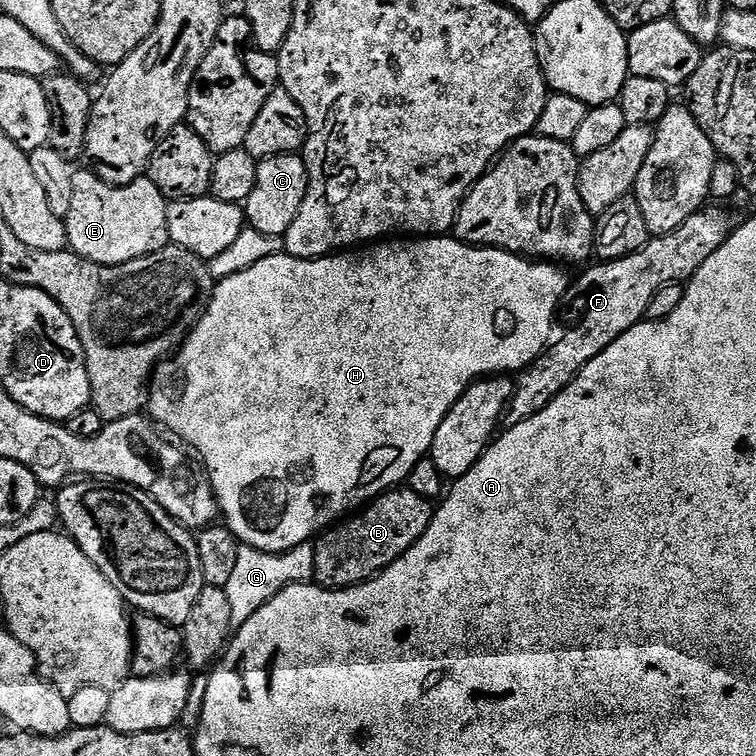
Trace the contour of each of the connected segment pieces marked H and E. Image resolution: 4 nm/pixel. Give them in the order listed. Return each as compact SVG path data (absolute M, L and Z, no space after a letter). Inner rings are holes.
M448 234L427 238L392 238L387 242L376 242L371 246L361 247L359 250L344 250L339 254L322 256L319 260L299 260L287 254L262 258L262 262L254 262L254 266L250 266L250 270L230 274L230 278L219 281L213 287L208 308L200 315L200 320L188 333L188 337L185 338L175 355L160 363L156 367L156 371L152 373L146 405L147 415L155 420L161 429L167 430L177 441L183 442L189 449L192 447L200 455L201 461L199 460L199 463L208 473L212 483L212 493L216 495L216 501L220 506L220 516L223 523L236 535L241 545L257 548L263 552L289 552L292 548L298 547L299 544L309 543L317 534L333 527L337 522L343 521L349 514L371 504L382 493L403 485L411 471L414 470L414 466L417 466L421 459L431 453L434 434L438 434L438 426L442 426L442 422L450 414L454 402L458 402L458 398L462 398L462 394L471 384L497 374L519 374L544 355L553 339L552 323L554 325L557 323L560 301L563 300L564 293L567 292L570 283L570 276L567 276L560 268L563 267L552 262L533 262L531 259L516 256L513 252L504 252L501 248L473 248L472 245L464 244Z
M91 170L73 171L74 190L68 225L68 248L90 262L118 266L168 247L169 197L154 182L141 178L129 184L108 184Z

